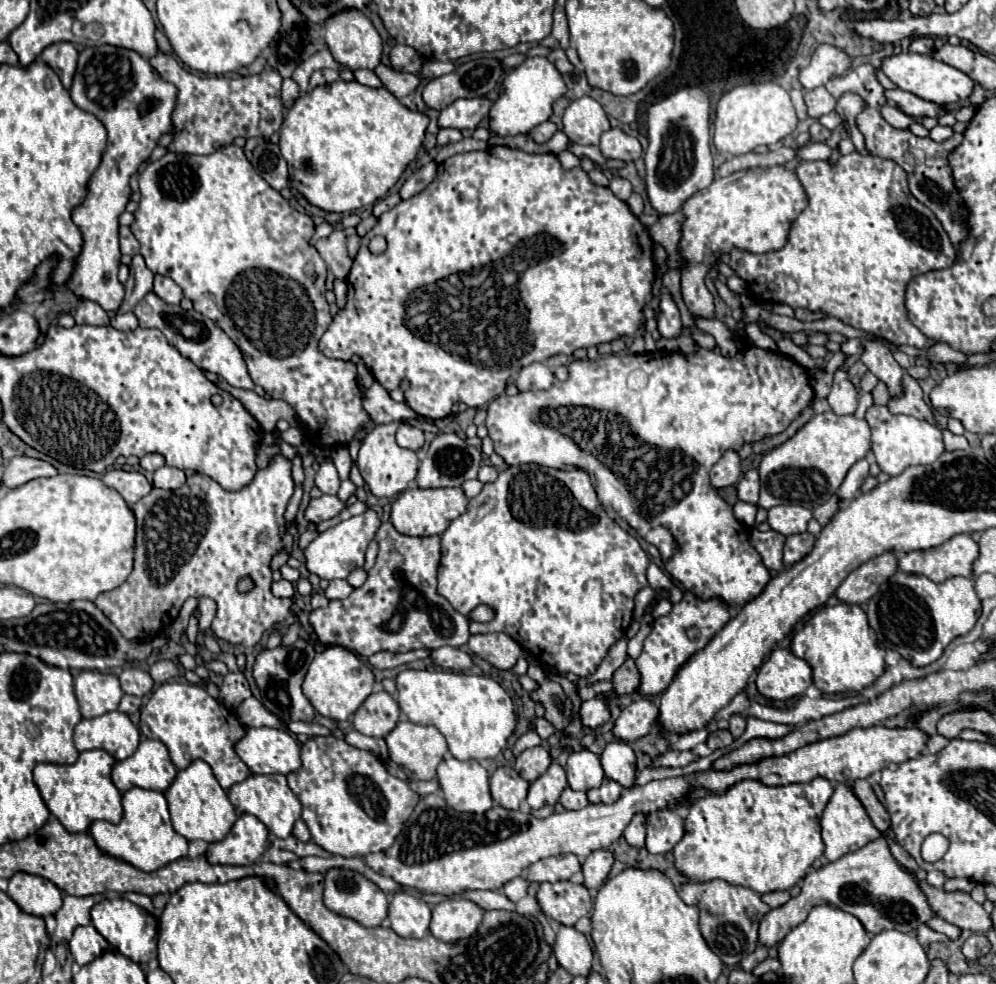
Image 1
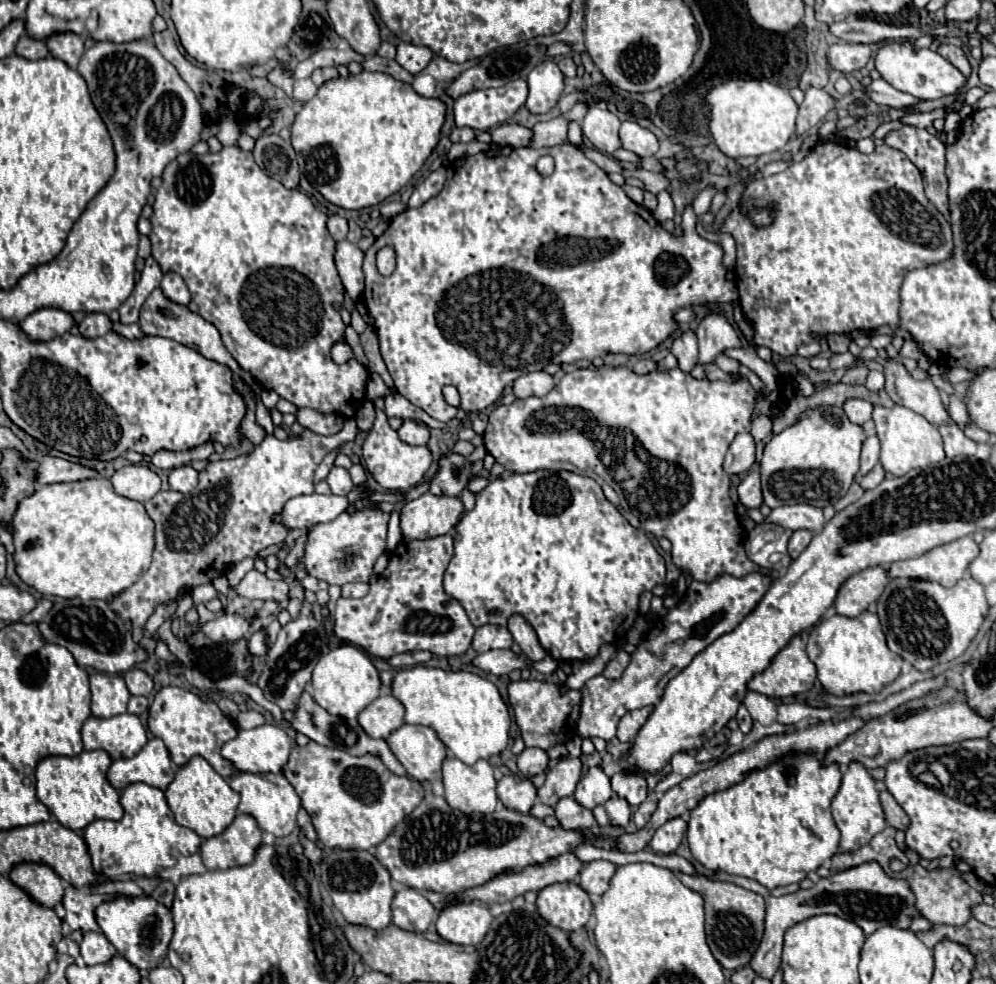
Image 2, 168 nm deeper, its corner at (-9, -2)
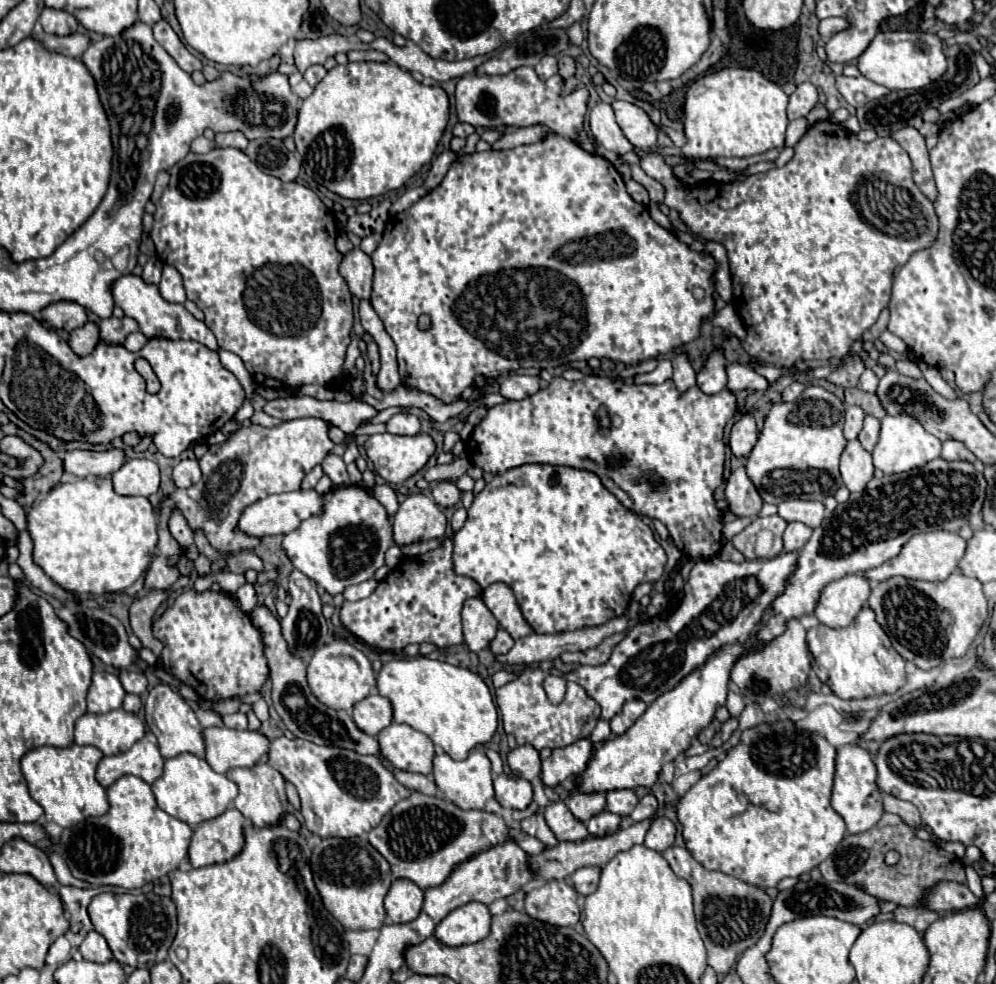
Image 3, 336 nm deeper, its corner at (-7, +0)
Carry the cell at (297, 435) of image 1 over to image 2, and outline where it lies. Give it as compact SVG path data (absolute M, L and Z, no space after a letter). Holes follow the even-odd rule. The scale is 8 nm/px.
M155 289L149 297L147 297L147 301L143 303L143 307L141 307L141 317L139 317L139 325L141 325L141 329L145 331L145 335L155 335L155 337L167 337L167 339L173 339L173 341L177 341L177 343L181 343L181 345L187 345L187 347L191 347L191 349L197 349L201 355L205 355L207 359L213 359L213 361L217 361L217 363L223 363L223 365L227 365L235 375L239 375L241 379L245 379L251 387L253 387L253 391L255 391L256 399L256 421L262 426L268 434L273 434L275 429L275 425L272 421L269 410L263 405L261 401L262 387L257 385L257 381L247 373L247 371L241 371L241 367L237 367L237 361L229 355L229 351L225 351L225 347L223 347L223 343L221 343L221 335L219 335L219 331L209 323L209 321L205 321L199 313L191 313L185 305L177 305L177 303L173 303L173 301L169 301L165 295L163 295L163 291L161 289Z

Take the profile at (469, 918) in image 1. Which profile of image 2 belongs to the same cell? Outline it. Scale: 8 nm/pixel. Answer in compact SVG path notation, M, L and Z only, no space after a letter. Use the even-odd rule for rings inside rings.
M461 903L449 905L439 913L435 923L437 933L449 941L459 945L477 945L483 941L491 927L489 907L483 903Z

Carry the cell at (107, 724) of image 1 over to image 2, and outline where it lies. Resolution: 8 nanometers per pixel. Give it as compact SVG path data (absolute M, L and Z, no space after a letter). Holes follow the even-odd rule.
M121 713L109 719L89 717L81 729L83 749L103 749L111 759L133 757L147 743L147 731L137 715Z

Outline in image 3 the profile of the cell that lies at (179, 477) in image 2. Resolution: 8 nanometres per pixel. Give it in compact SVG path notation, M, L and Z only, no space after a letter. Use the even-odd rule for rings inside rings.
M181 459L173 469L173 481L177 487L191 487L201 479L201 471L195 459Z

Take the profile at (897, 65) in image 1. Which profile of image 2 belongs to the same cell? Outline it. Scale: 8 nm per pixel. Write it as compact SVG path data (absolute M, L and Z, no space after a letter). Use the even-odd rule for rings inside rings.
M909 41L885 43L875 55L875 69L895 89L905 91L917 99L939 99L939 97L955 93L957 89L961 89L967 83L967 79L961 75L961 71L955 69L937 51L915 49L915 45Z

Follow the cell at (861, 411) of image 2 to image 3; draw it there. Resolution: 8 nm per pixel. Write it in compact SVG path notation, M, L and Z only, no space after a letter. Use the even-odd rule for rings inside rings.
M851 405L851 407L847 407L847 411L845 411L845 417L847 417L847 421L845 421L845 429L843 429L843 433L845 433L847 441L851 441L851 439L857 439L859 431L861 431L861 427L863 427L865 411L863 411L863 409L859 409L857 405Z

